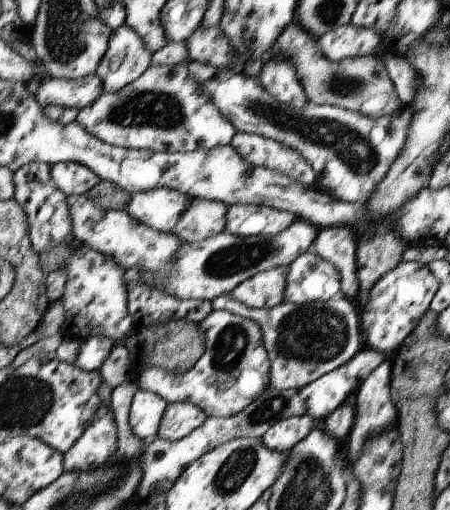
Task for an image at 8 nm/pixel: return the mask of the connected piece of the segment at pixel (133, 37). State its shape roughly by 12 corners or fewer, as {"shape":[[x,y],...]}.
{"shape":[[129,25],[113,29],[96,70],[116,93],[150,67],[152,55]]}

